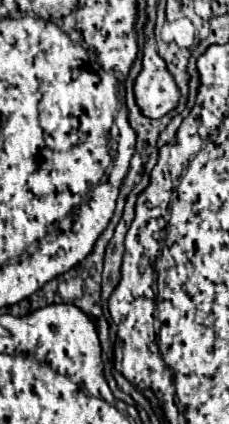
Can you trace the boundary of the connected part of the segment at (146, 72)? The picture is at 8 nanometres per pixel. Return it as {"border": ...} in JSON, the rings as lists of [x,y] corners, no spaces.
{"border":[[[146,33],[142,71],[134,81],[134,97],[142,115],[148,119],[160,119],[178,105],[178,87],[164,59],[154,49],[152,33]]]}

